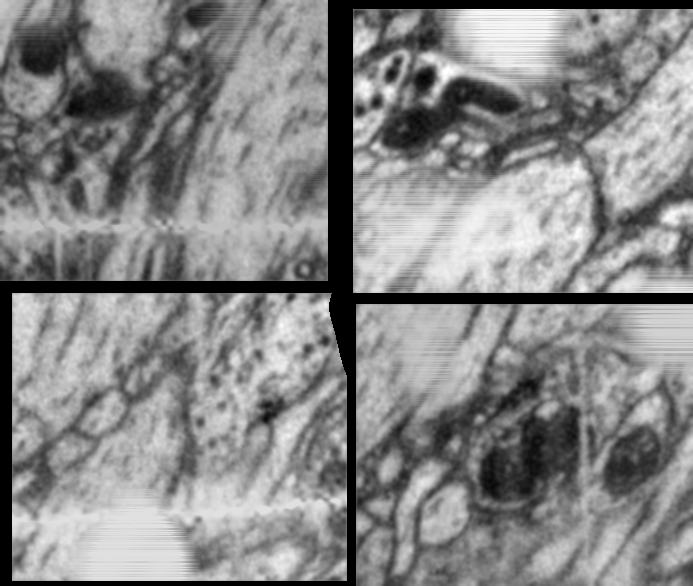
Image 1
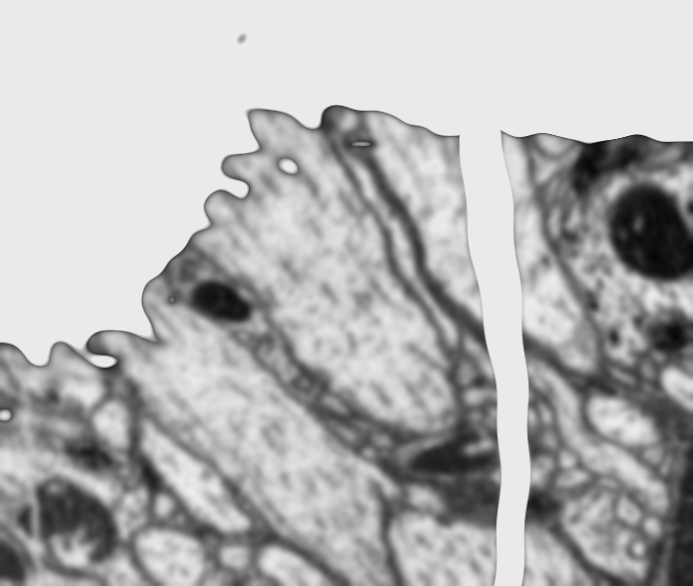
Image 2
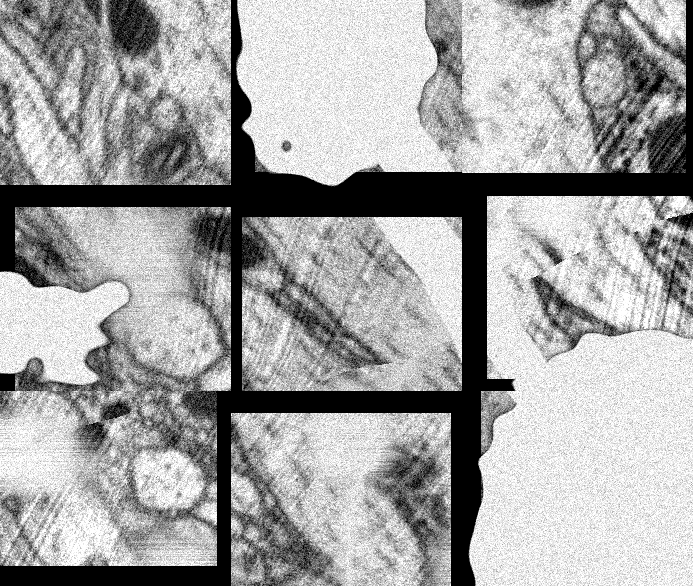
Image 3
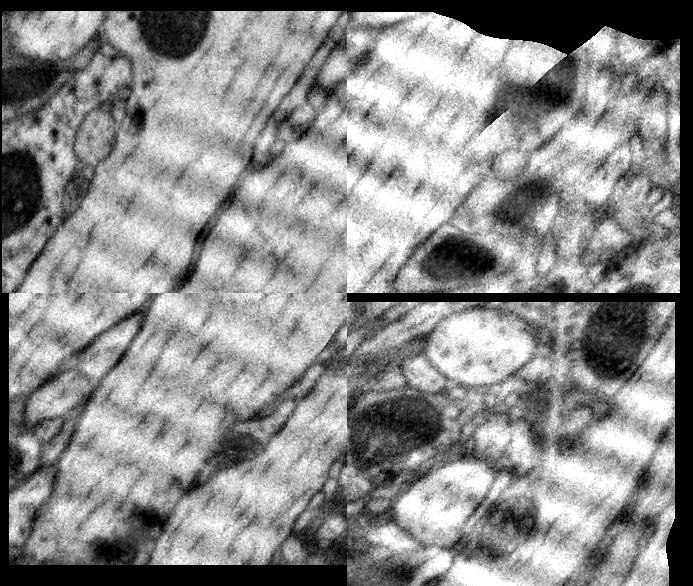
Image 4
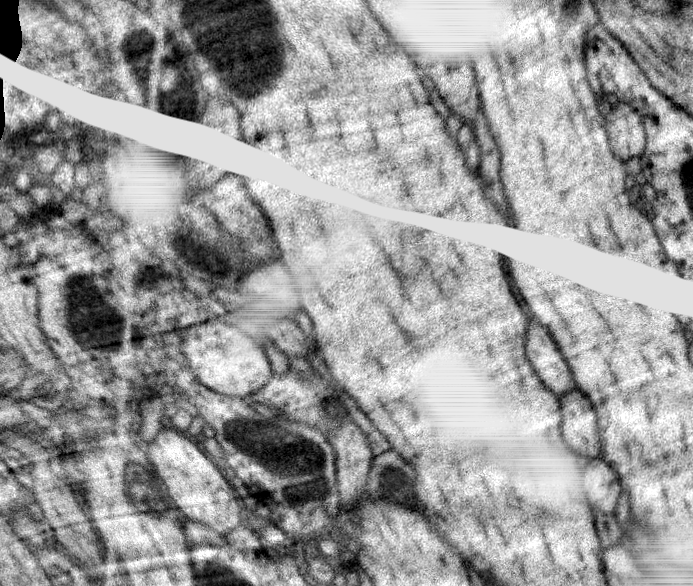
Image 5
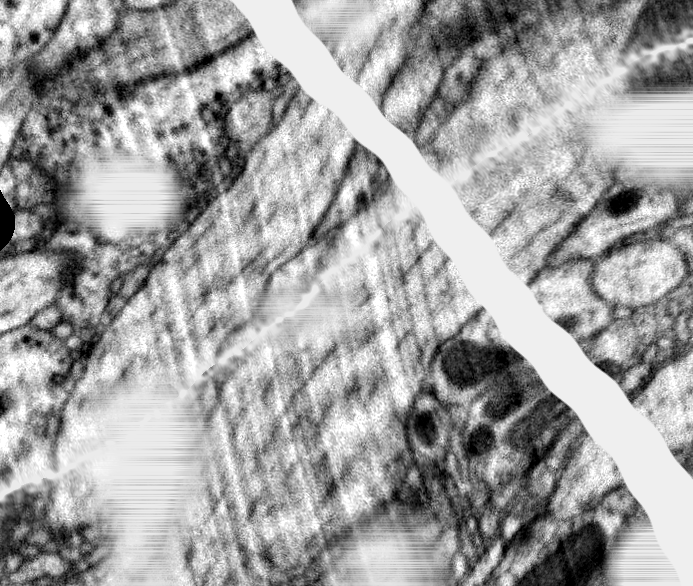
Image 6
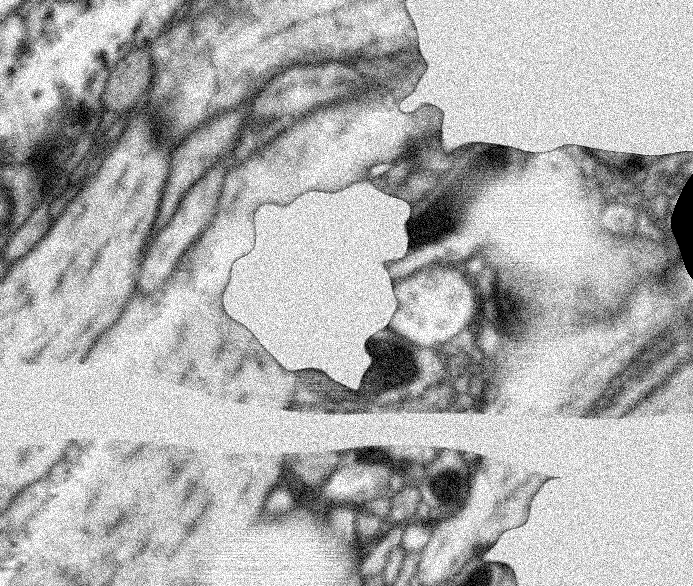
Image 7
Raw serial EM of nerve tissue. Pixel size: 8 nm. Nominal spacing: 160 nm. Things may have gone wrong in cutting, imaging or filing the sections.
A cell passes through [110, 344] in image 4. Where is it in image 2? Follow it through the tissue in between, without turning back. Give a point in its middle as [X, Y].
[627, 423]

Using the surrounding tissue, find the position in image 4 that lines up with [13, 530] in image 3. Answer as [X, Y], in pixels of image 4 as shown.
[585, 558]

